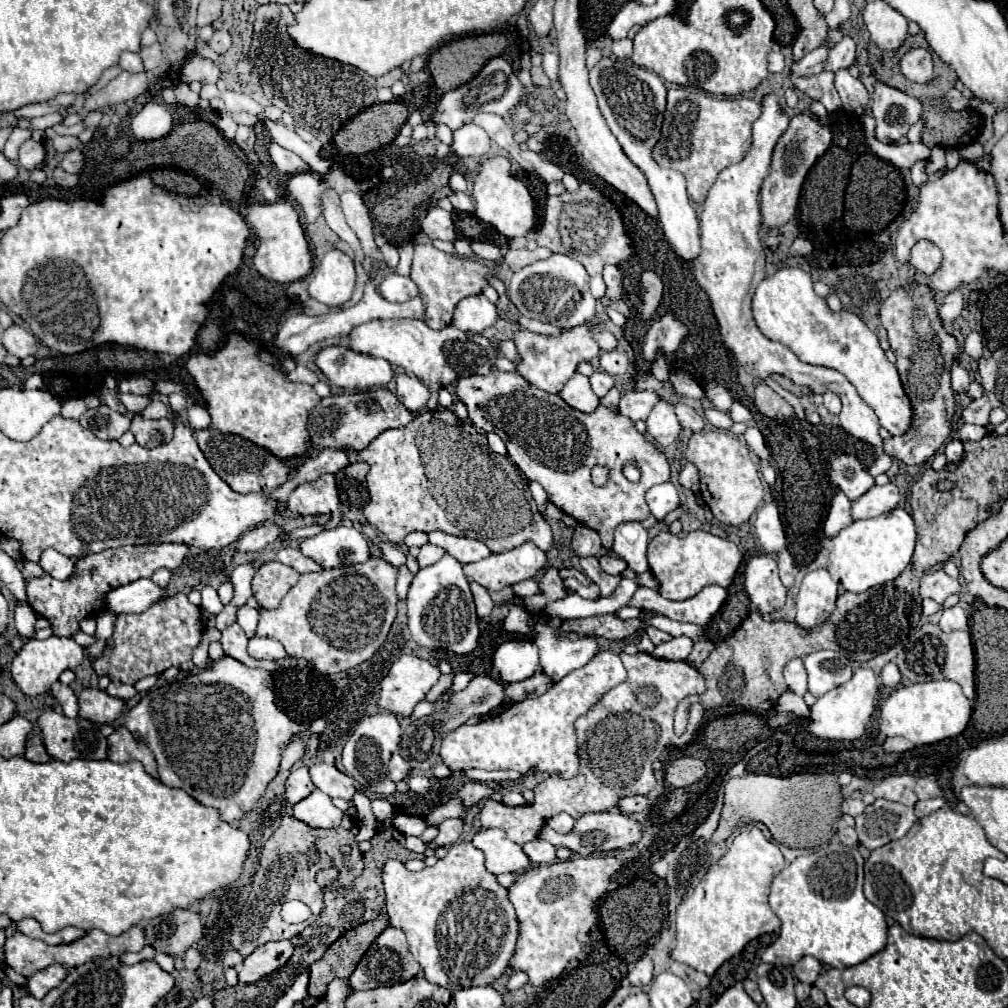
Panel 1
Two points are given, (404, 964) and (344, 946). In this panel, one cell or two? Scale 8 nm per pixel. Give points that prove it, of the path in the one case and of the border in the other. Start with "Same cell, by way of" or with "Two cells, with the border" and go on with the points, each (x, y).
Two cells, with the border (347, 981), (356, 969), (362, 956), (366, 953), (366, 950), (372, 945), (372, 942), (389, 925)

